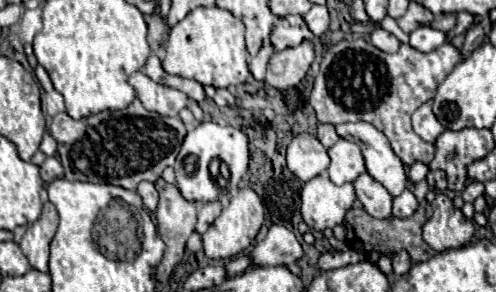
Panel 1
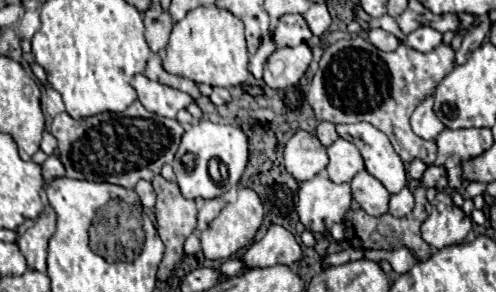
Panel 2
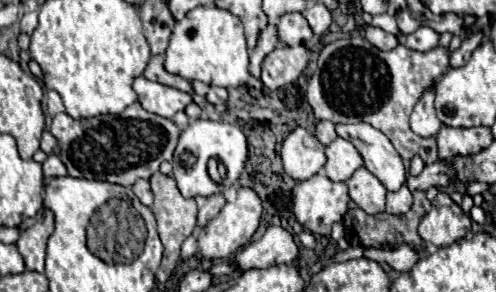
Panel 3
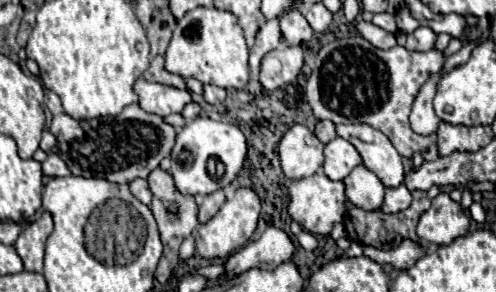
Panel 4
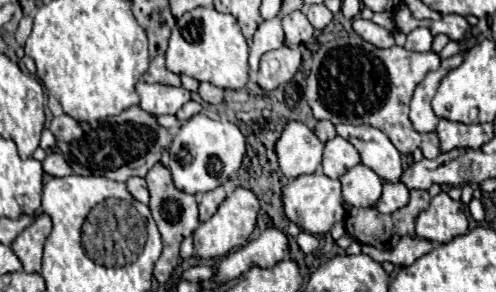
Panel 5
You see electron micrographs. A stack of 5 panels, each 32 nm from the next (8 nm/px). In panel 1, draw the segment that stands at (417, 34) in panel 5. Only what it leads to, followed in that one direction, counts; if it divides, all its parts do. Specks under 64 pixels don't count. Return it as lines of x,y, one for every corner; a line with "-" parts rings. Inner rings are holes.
420,26
410,34
410,46
420,52
432,52
438,46
442,46
444,42
448,42
446,32
440,32
430,26

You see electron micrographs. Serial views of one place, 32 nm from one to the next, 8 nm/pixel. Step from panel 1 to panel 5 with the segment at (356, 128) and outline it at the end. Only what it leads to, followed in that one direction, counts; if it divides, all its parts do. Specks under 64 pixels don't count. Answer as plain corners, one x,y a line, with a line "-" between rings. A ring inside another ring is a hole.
338,124
336,132
358,150
361,163
376,172
382,182
400,182
400,172
404,172
400,152
384,132
366,124

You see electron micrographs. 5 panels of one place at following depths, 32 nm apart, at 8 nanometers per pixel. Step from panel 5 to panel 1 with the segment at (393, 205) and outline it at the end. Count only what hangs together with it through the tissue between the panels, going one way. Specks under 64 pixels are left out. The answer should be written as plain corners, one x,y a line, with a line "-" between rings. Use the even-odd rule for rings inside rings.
404,190
400,196
394,198
394,210
392,210
392,214
396,218
408,218
408,216
412,216
412,212
416,212
416,208
418,208
416,196
410,190

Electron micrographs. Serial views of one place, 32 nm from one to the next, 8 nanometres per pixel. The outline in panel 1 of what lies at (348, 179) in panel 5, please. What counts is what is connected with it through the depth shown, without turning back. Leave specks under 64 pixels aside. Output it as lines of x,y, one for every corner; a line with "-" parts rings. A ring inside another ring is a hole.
362,174
356,182
356,196
364,204
364,210
374,218
392,218
392,196
370,174

